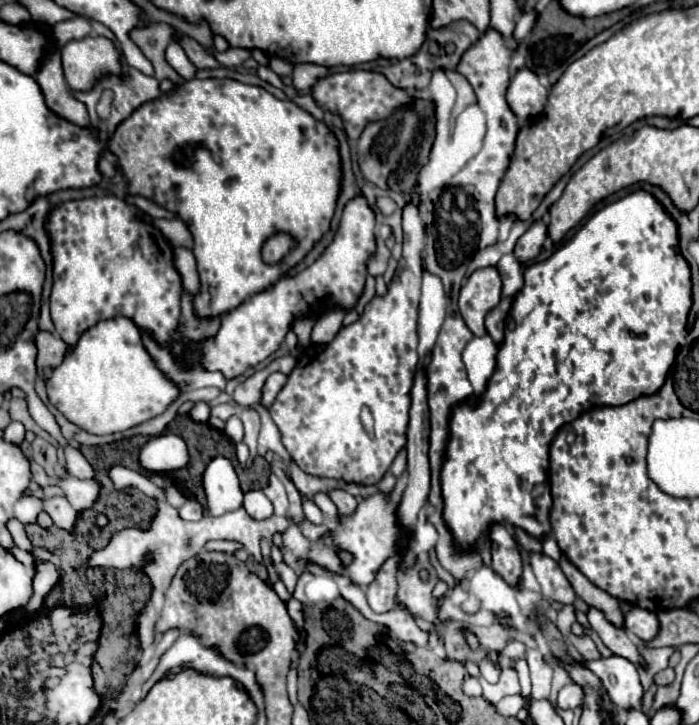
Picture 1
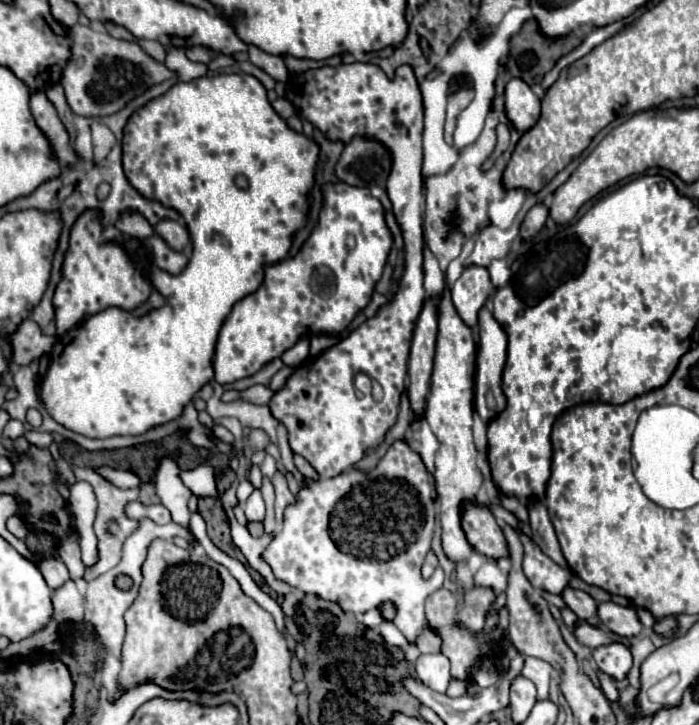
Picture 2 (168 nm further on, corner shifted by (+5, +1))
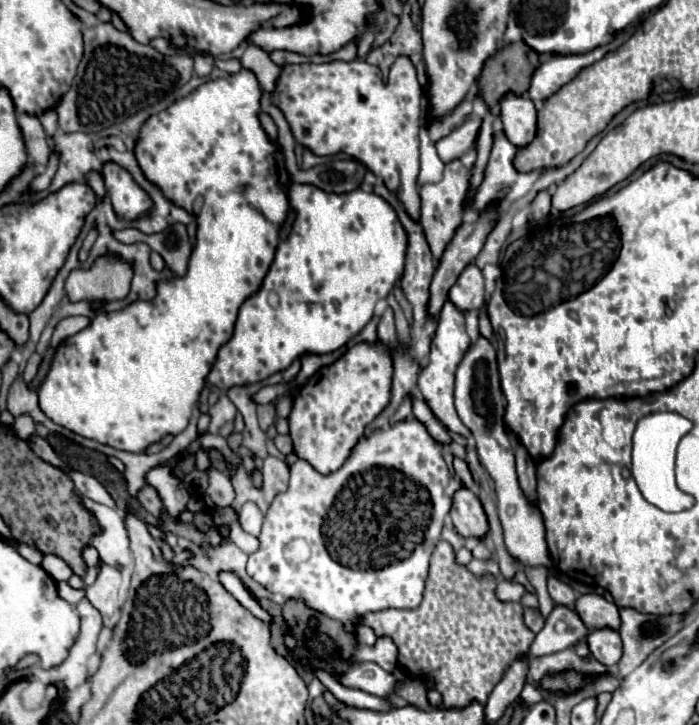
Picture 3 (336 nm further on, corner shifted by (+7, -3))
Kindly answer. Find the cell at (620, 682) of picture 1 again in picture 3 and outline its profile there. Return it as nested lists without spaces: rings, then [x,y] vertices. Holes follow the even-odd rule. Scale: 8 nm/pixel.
[[[604,628],[604,630],[594,630],[588,636],[588,648],[592,656],[602,662],[604,666],[614,666],[622,658],[622,640],[616,630]]]

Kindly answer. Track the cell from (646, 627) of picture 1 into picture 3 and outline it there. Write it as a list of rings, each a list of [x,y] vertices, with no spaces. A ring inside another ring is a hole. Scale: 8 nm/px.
[[[586,594],[576,600],[576,612],[586,622],[590,630],[598,628],[612,628],[620,630],[620,612],[618,606],[604,600],[598,594]]]

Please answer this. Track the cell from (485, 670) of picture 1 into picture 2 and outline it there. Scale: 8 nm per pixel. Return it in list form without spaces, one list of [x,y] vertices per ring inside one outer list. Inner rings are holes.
[[[396,440],[370,472],[350,468],[328,480],[304,478],[304,484],[298,486],[296,502],[284,510],[282,530],[274,534],[262,558],[272,568],[274,578],[322,600],[338,602],[346,614],[364,614],[384,600],[394,602],[398,606],[398,616],[394,620],[398,630],[410,644],[418,646],[422,654],[434,654],[440,652],[440,638],[424,622],[424,600],[443,586],[445,574],[441,568],[437,568],[428,580],[420,574],[432,544],[434,520],[436,502],[432,476],[420,454],[406,440]]]

